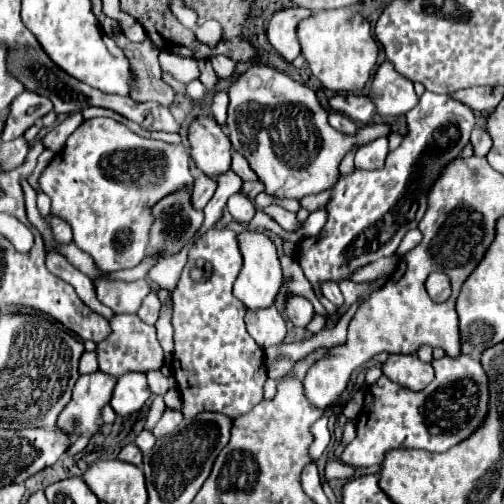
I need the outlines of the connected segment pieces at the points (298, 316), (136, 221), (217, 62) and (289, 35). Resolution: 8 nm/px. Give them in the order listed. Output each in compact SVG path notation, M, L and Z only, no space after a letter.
M292 294L292 302L288 302L288 310L286 310L286 318L294 324L294 326L300 326L300 328L306 328L308 322L312 320L314 316L314 310L312 310L312 304L304 298L304 296L298 296L298 294Z
M110 118L84 120L68 138L64 150L54 156L54 160L44 168L38 184L44 194L52 200L52 214L72 228L72 242L94 258L94 264L102 272L114 272L122 268L134 268L146 256L148 230L152 224L150 208L166 194L192 186L192 176L188 170L190 156L182 144L168 144L152 138L142 138L134 134L122 122Z
M222 54L212 56L210 62L212 62L214 72L218 74L218 78L228 78L234 72L234 66L236 66L236 62L232 62L228 56L222 56Z
M292 6L292 8L284 8L284 10L276 12L272 16L270 24L268 24L268 30L266 30L268 42L288 62L292 62L296 56L300 56L300 44L298 44L298 38L296 38L296 26L308 14L310 14L310 10Z

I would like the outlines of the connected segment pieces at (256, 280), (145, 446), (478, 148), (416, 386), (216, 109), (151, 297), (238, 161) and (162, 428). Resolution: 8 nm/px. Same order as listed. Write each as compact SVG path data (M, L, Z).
M250 230L240 232L238 242L240 242L240 254L242 254L244 266L242 266L242 270L234 282L234 296L238 300L242 300L244 306L248 306L252 310L266 308L274 302L278 288L282 284L282 270L280 270L280 262L276 256L276 246L266 234L250 232Z
M144 430L144 432L140 432L140 434L136 436L136 446L138 446L144 454L154 446L154 442L156 442L156 438L154 438L148 430Z
M474 126L470 142L472 142L472 146L474 146L474 154L476 154L476 156L486 156L488 150L490 150L490 146L492 146L492 140L488 138L486 128L480 128L480 126Z
M392 354L382 364L382 372L392 382L408 388L408 390L424 390L434 378L434 370L430 364L424 364L414 354Z
M218 90L218 92L214 94L214 98L212 98L210 110L212 110L216 122L218 122L222 128L224 128L224 120L226 120L226 108L228 108L228 94L226 94L224 90Z
M150 292L150 294L144 298L144 302L142 302L142 306L140 306L140 310L138 310L136 314L138 314L138 318L140 318L142 322L154 324L154 322L158 320L158 312L160 312L158 296L156 296L156 292Z
M232 152L232 170L242 178L242 180L250 180L250 182L256 182L256 174L250 170L248 162L238 154L238 152Z
M166 408L166 410L164 410L164 414L162 414L162 418L158 420L158 424L154 426L152 434L154 434L156 438L160 438L160 436L164 436L164 434L172 432L180 422L182 422L182 414L180 414L180 410Z

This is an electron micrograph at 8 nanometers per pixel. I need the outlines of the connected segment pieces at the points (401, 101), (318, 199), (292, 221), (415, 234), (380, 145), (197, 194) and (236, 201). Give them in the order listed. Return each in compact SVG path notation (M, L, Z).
M384 60L374 74L370 94L380 116L402 116L418 102L414 86L396 68Z
M326 190L326 192L320 192L320 194L316 194L316 196L302 198L302 200L300 200L300 206L306 208L306 210L310 210L310 212L312 212L312 210L320 210L320 208L326 206L328 198L330 198L330 192Z
M266 206L264 212L266 212L270 218L274 218L284 230L296 230L296 228L300 226L300 224L296 222L296 214L294 214L294 212L288 212L288 210L282 208L282 206Z
M410 230L410 232L402 238L402 242L400 242L400 246L398 246L396 254L398 254L398 256L404 256L404 254L406 254L408 250L412 250L420 240L422 240L420 230Z
M376 138L376 140L364 144L364 146L356 152L354 164L356 164L356 168L362 168L362 170L382 168L384 162L386 162L388 152L390 152L390 150L388 150L388 138Z
M206 174L196 176L194 188L192 188L192 204L194 204L194 208L204 208L206 202L212 198L216 186L218 186L218 184L216 184L214 178L210 180Z
M242 194L230 196L226 208L228 208L228 212L232 214L232 218L234 218L236 222L240 222L240 224L248 224L248 222L254 218L254 214L256 214L256 208L254 208L252 200L246 198L246 196L242 196Z

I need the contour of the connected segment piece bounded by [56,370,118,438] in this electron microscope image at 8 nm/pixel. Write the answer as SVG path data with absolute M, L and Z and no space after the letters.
M96 370L96 374L82 374L74 386L70 404L58 416L56 426L72 438L80 434L96 434L98 418L104 404L110 402L118 378Z

